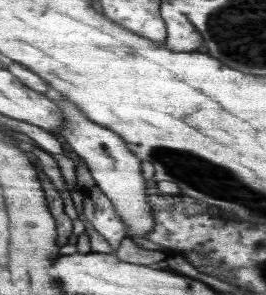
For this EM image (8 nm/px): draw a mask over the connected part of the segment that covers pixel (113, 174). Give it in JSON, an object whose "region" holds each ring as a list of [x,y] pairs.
{"region":[[[62,97],[61,101],[55,101],[64,118],[64,124],[60,128],[61,134],[69,146],[84,160],[96,181],[96,186],[113,204],[113,209],[123,224],[129,226],[130,235],[127,236],[131,239],[146,238],[146,234],[155,226],[155,221],[146,195],[146,180],[141,173],[142,160],[128,149],[121,135],[89,120],[78,106],[69,108],[66,98]]]}

